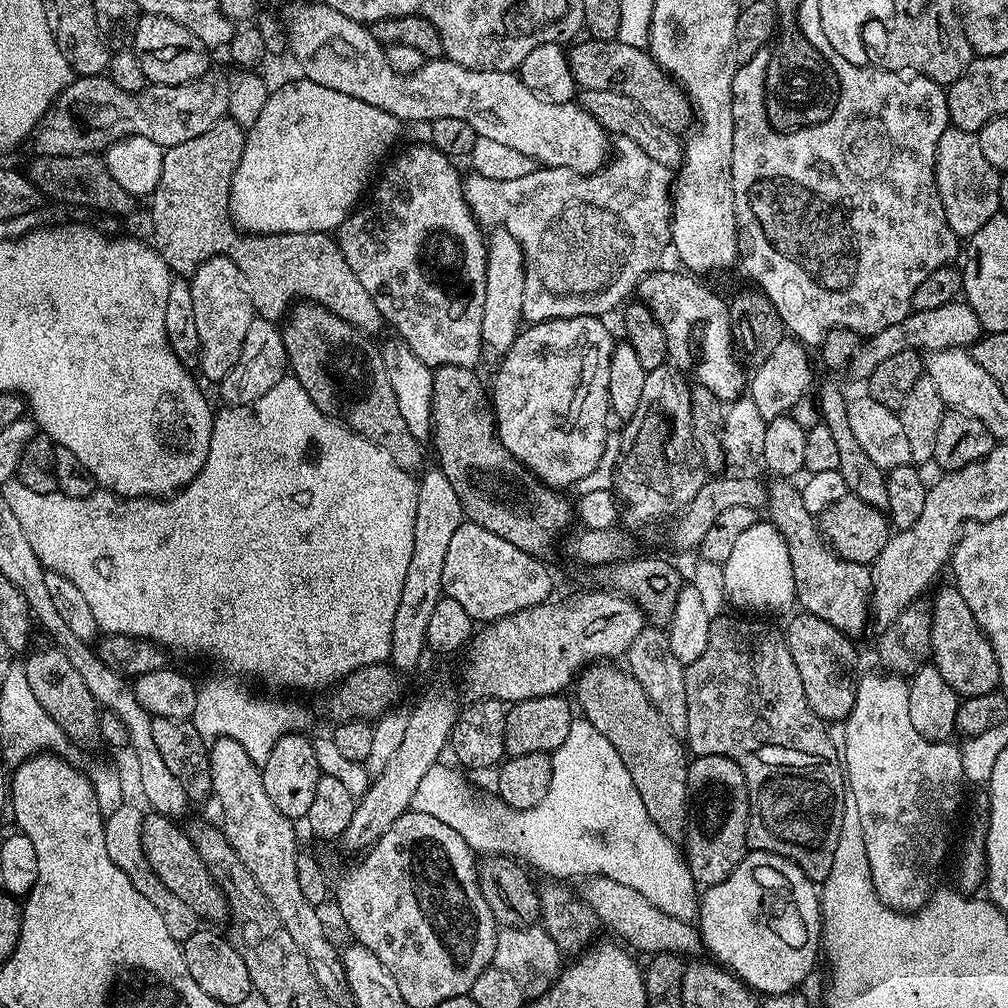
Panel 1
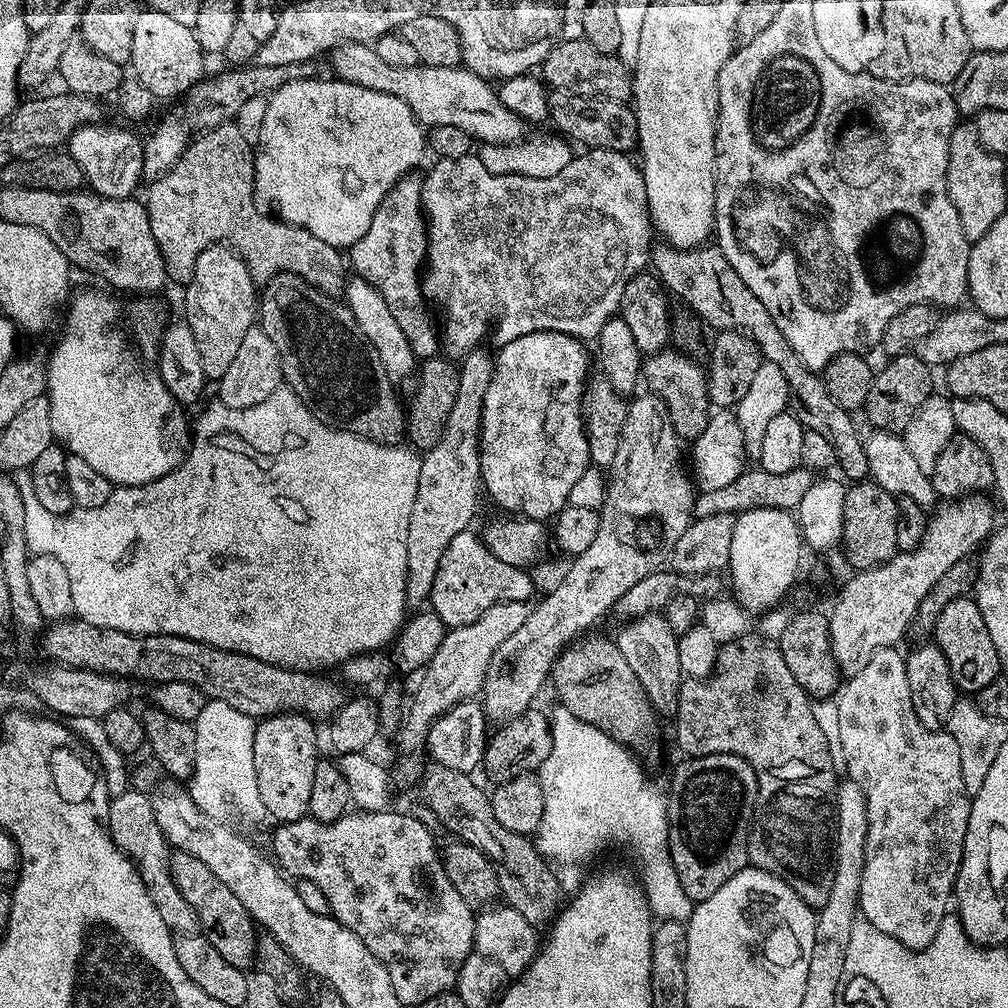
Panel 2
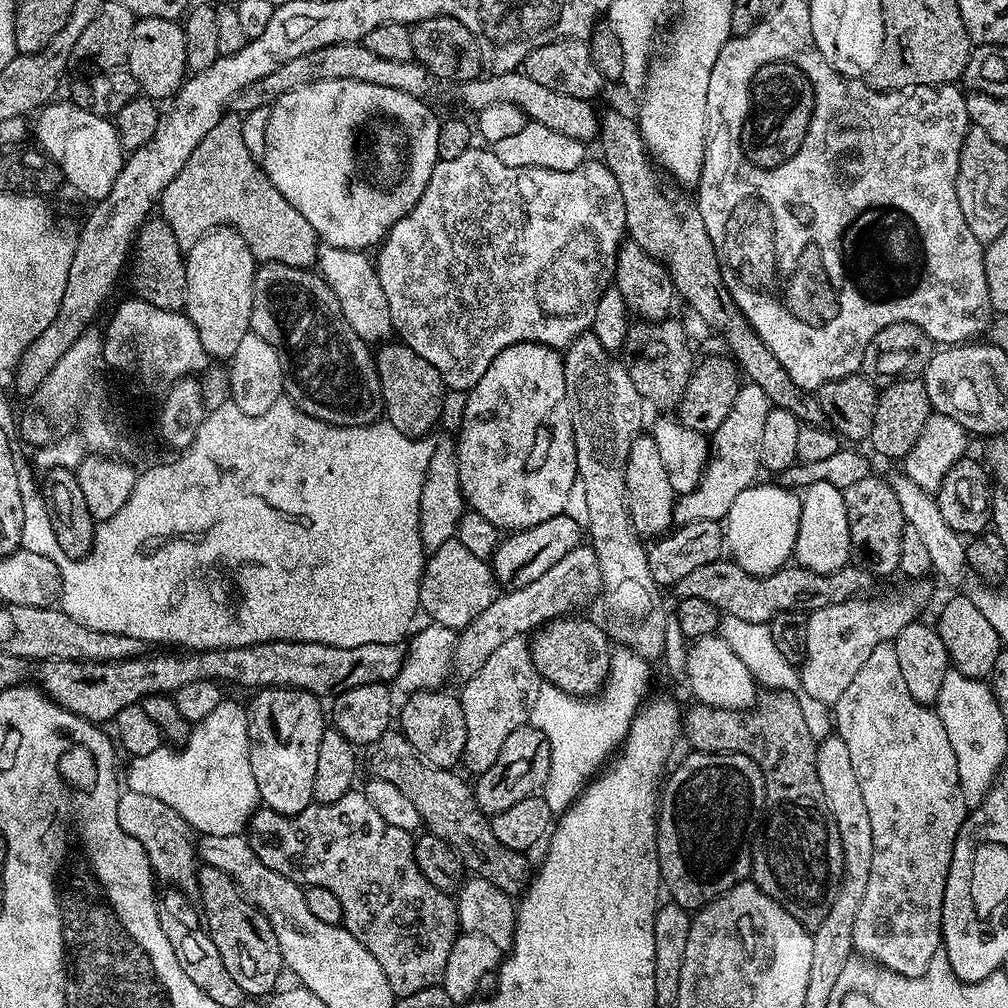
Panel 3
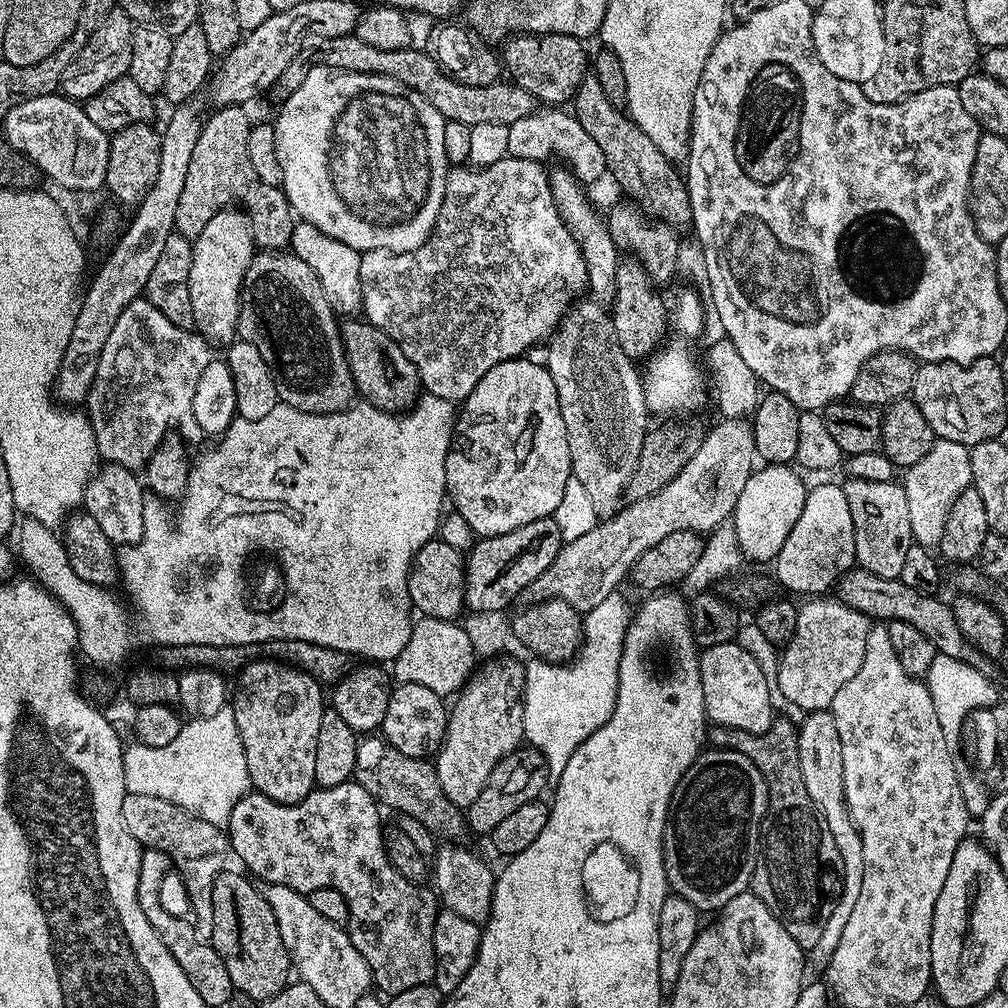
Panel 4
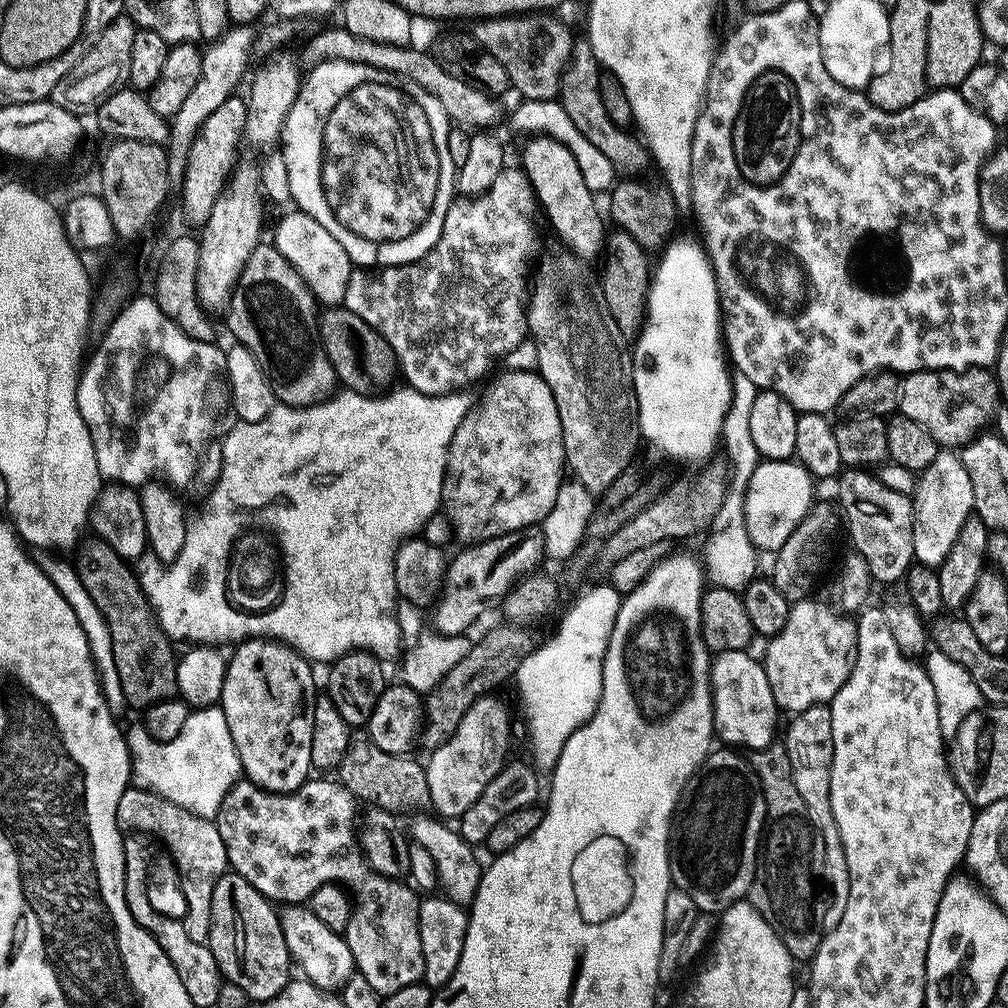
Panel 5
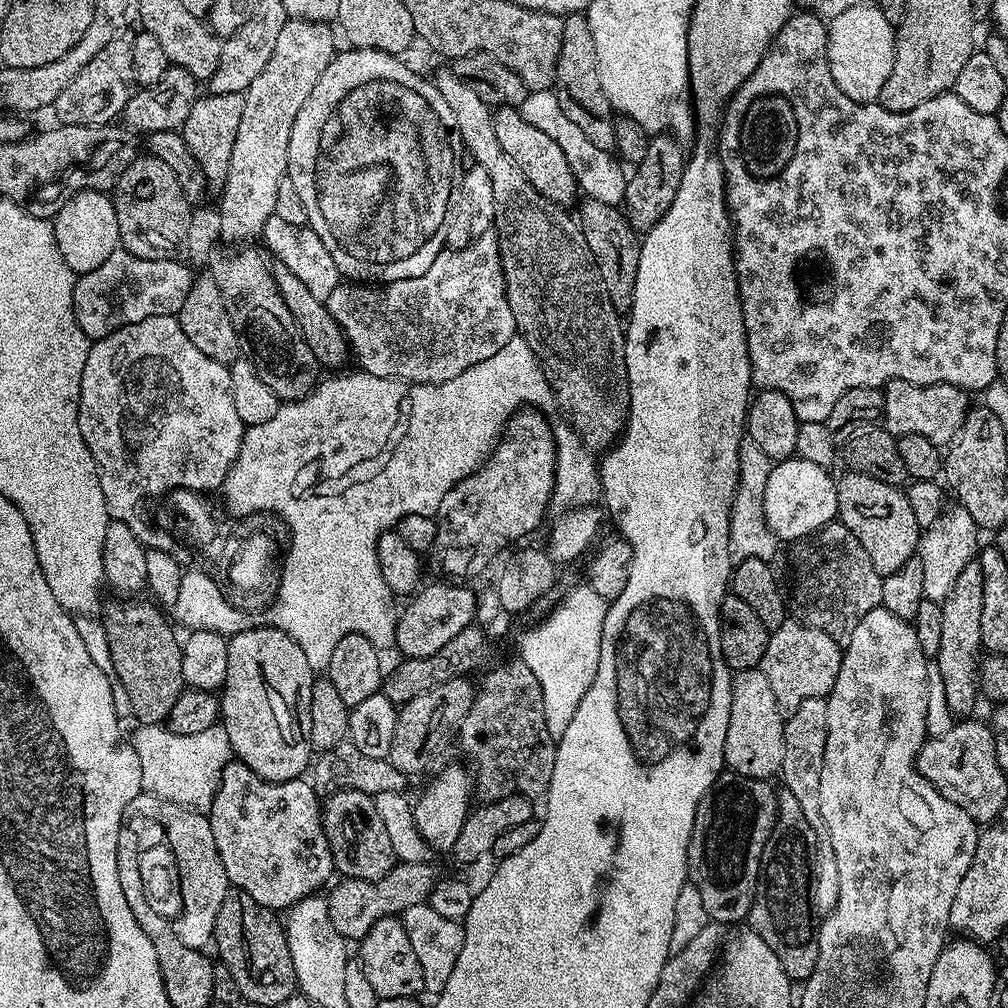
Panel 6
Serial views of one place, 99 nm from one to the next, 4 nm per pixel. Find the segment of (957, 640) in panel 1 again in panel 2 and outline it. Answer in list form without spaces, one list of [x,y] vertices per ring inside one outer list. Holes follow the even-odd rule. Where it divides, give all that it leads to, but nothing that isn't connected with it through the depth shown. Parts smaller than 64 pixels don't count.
[[[965,594],[954,598],[954,602],[948,603],[946,610],[938,614],[934,642],[942,650],[942,654],[946,654],[946,662],[950,662],[950,674],[961,693],[978,693],[982,690],[982,686],[994,682],[994,678],[1001,675],[998,650],[994,650],[990,630],[986,630],[986,621],[971,595]]]

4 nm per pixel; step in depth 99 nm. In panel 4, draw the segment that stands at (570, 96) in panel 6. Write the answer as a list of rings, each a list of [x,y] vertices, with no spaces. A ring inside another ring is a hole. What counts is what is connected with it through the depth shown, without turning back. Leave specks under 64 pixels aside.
[[[592,74],[585,75],[576,88],[574,97],[574,115],[582,122],[582,130],[598,142],[602,149],[602,158],[606,158],[606,172],[616,179],[616,184],[625,192],[627,199],[640,208],[653,220],[661,220],[671,228],[683,229],[691,225],[692,211],[690,210],[690,194],[685,179],[676,173],[677,165],[668,160],[649,136],[635,124],[631,116],[625,114],[619,107],[611,104],[602,90],[598,78]]]

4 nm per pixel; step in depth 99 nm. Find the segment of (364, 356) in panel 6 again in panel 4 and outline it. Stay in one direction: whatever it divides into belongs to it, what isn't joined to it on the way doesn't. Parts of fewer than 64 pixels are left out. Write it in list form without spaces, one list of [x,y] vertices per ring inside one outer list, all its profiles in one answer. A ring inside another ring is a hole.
[[[505,156],[503,160],[486,164],[480,167],[461,166],[453,167],[446,178],[446,190],[442,210],[436,219],[436,225],[428,240],[422,246],[418,246],[412,252],[374,251],[366,252],[360,258],[360,277],[362,278],[362,305],[363,315],[367,323],[372,324],[378,330],[382,330],[398,346],[402,346],[402,354],[414,362],[414,366],[420,375],[420,383],[423,391],[429,396],[437,396],[443,400],[462,402],[472,393],[474,386],[482,382],[482,374],[490,370],[498,362],[515,360],[523,357],[527,348],[532,348],[536,343],[547,341],[560,325],[568,309],[573,307],[585,295],[588,287],[588,275],[586,274],[586,262],[580,253],[580,247],[576,239],[568,233],[568,227],[564,225],[564,219],[556,208],[554,198],[550,194],[548,185],[548,172],[541,161],[523,160],[517,156]]]

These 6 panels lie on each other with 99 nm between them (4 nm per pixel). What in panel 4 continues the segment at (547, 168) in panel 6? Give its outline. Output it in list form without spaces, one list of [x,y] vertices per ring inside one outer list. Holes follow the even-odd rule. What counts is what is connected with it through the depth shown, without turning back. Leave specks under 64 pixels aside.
[[[556,166],[560,168],[551,169],[548,172],[548,185],[550,186],[550,194],[554,198],[556,208],[560,212],[560,217],[564,219],[564,225],[568,227],[568,233],[576,239],[576,244],[580,247],[582,258],[586,262],[586,274],[588,275],[587,291],[590,293],[591,299],[595,300],[601,306],[611,305],[614,298],[614,274],[616,273],[616,265],[618,263],[618,249],[615,242],[610,238],[610,230],[608,229],[605,217],[600,216],[592,209],[592,204],[588,201],[585,185],[576,179],[575,174],[569,172],[567,167]]]

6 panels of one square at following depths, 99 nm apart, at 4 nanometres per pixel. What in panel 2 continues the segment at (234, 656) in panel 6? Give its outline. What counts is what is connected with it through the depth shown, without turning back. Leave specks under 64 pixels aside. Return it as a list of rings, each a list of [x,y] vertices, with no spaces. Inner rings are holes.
[[[283,712],[277,716],[265,716],[256,725],[254,734],[254,774],[258,778],[258,794],[269,817],[273,816],[280,824],[289,824],[308,816],[310,790],[314,786],[314,770],[318,753],[316,753],[317,725],[299,712]]]

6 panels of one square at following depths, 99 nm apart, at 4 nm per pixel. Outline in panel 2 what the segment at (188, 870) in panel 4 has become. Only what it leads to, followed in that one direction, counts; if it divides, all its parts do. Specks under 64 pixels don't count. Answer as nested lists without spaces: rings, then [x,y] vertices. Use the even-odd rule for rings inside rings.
[[[130,790],[126,794],[112,797],[108,815],[108,833],[114,846],[122,850],[122,854],[126,854],[138,870],[150,894],[150,902],[154,902],[154,906],[158,906],[158,914],[162,914],[162,922],[166,922],[166,926],[174,934],[189,936],[200,932],[198,914],[194,914],[194,906],[190,906],[190,902],[186,902],[186,898],[178,894],[178,886],[174,884],[174,878],[168,869],[170,845],[158,826],[158,818],[154,818],[151,795],[147,791],[144,792]]]

